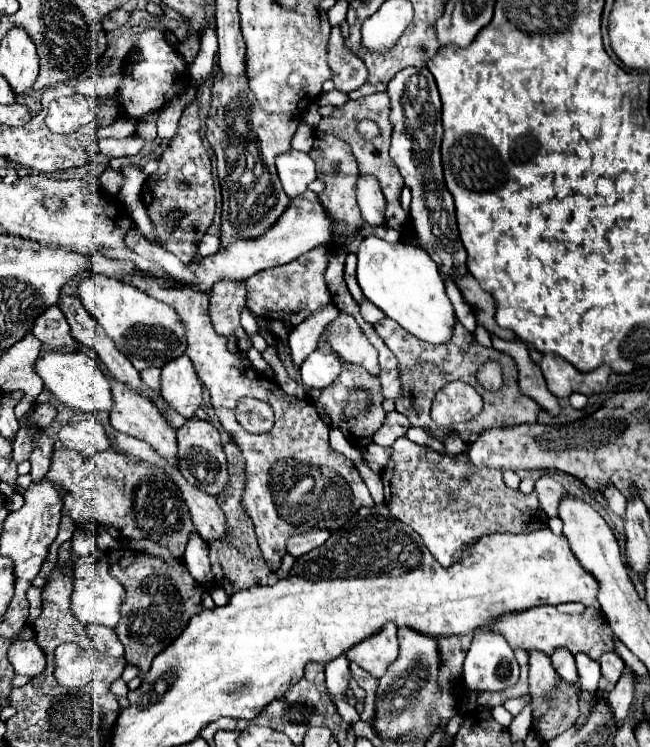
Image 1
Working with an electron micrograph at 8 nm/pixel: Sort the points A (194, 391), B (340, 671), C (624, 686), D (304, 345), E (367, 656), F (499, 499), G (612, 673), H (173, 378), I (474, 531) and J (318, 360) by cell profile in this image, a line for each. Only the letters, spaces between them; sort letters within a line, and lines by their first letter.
A H
B
C
D
E
F I
G
J

